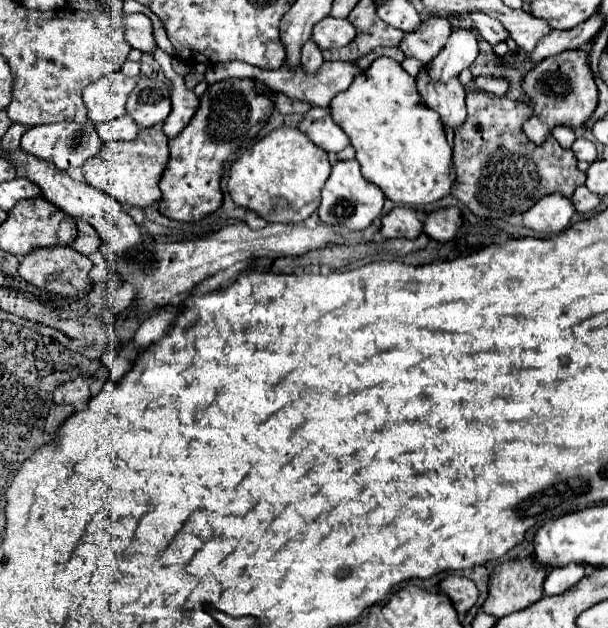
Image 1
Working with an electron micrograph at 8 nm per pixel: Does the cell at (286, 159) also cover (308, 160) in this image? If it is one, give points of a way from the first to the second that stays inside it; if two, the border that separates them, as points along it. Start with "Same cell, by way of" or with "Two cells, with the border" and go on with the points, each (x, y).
Same cell, by way of (297, 156)

